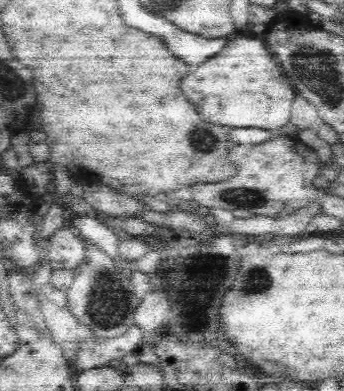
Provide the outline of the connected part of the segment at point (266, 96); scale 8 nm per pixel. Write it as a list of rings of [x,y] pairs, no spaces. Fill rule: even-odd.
[[[237,38],[227,48],[213,56],[209,62],[197,66],[181,82],[183,94],[195,102],[201,118],[207,122],[219,122],[231,128],[257,126],[278,133],[291,118],[291,104],[295,100],[293,86],[281,74],[273,54],[265,48],[265,42],[257,38]]]

